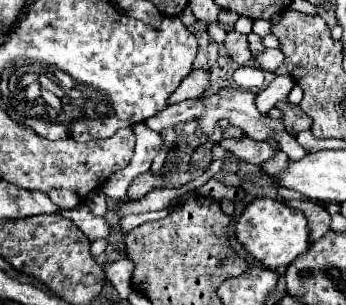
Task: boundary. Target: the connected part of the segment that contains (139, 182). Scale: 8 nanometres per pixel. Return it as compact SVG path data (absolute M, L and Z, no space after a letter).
M147 171L147 173L139 175L139 177L131 183L127 195L129 195L131 199L139 199L139 197L143 197L145 193L149 193L149 191L155 189L155 187L163 187L163 175L153 175L151 171Z

